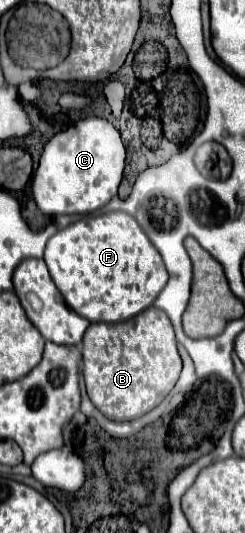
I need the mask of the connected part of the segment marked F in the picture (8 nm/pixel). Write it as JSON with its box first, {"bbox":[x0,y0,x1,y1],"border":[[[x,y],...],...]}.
{"bbox":[44,212,168,322],"border":[[[126,212],[86,216],[66,226],[48,240],[44,260],[66,304],[90,322],[122,322],[140,314],[168,282],[160,252]]]}

